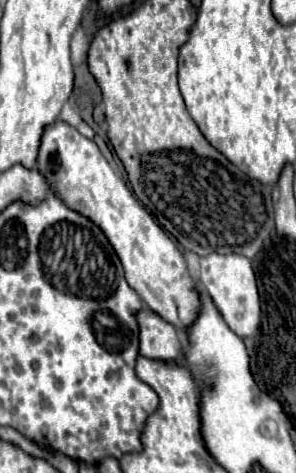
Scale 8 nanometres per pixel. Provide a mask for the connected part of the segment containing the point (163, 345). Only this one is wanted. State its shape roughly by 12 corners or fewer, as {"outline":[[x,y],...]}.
{"outline":[[148,307],[136,313],[140,355],[182,359],[174,325]]}

